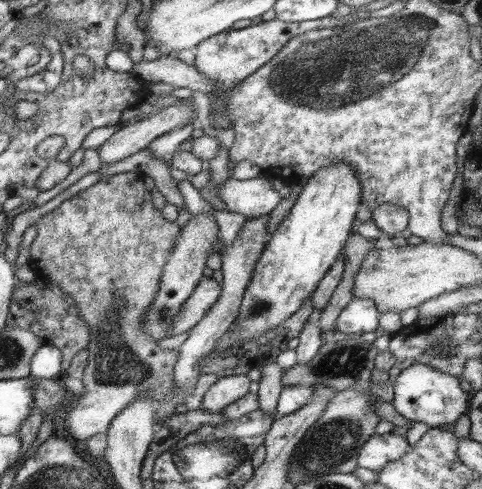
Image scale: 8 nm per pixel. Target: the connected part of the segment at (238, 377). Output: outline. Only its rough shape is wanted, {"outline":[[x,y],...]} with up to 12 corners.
{"outline":[[246,374],[220,378],[204,394],[201,409],[220,412],[246,397]]}

